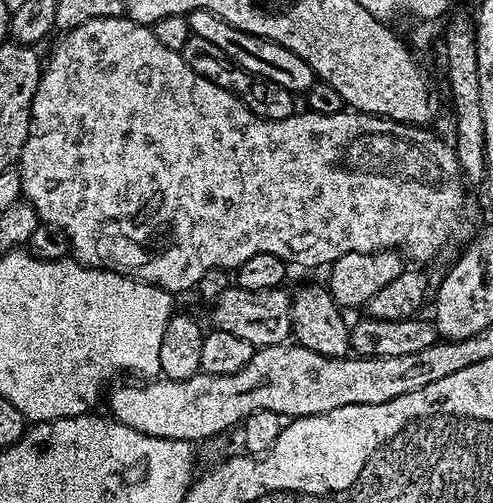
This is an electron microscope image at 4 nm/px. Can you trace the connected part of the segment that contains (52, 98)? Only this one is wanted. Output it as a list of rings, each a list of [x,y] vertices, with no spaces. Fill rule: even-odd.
[[[115,17],[112,19],[93,19],[92,21],[84,21],[84,25],[76,25],[76,29],[65,32],[61,36],[62,40],[54,47],[54,59],[46,59],[42,76],[38,82],[38,88],[34,94],[32,101],[32,117],[30,118],[30,128],[28,129],[28,141],[24,141],[24,153],[18,158],[17,170],[22,182],[22,194],[26,202],[32,204],[36,209],[39,220],[43,224],[50,224],[62,230],[70,240],[70,251],[73,258],[84,264],[86,267],[101,267],[103,272],[113,274],[126,279],[136,279],[140,283],[150,283],[153,287],[157,287],[159,291],[169,291],[177,293],[177,291],[186,291],[197,288],[200,277],[204,277],[204,273],[208,273],[213,267],[223,269],[237,269],[244,261],[248,261],[248,257],[259,255],[260,253],[272,253],[276,257],[285,259],[291,264],[299,263],[302,267],[322,267],[335,263],[340,257],[344,257],[344,253],[368,253],[374,254],[375,251],[393,251],[397,249],[407,260],[415,259],[415,264],[426,265],[434,259],[446,246],[450,243],[450,238],[454,235],[454,230],[458,227],[458,222],[462,219],[462,210],[466,207],[466,191],[464,180],[462,178],[461,167],[457,161],[457,155],[454,152],[453,146],[449,142],[445,143],[438,135],[433,135],[430,129],[422,125],[412,123],[397,123],[395,119],[381,119],[378,115],[363,115],[361,111],[353,109],[343,109],[335,115],[325,115],[324,113],[316,113],[315,111],[306,109],[301,113],[295,113],[288,116],[286,119],[261,119],[259,115],[254,115],[244,104],[238,100],[232,92],[227,91],[225,87],[216,85],[212,81],[208,81],[200,73],[196,73],[186,64],[186,60],[182,58],[179,52],[167,49],[165,45],[160,45],[160,41],[156,41],[153,30],[145,23],[135,23],[129,17]],[[190,199],[202,199],[202,203],[206,203],[206,207],[194,207],[194,203],[190,203]],[[210,199],[218,199],[218,207],[210,207]]]

